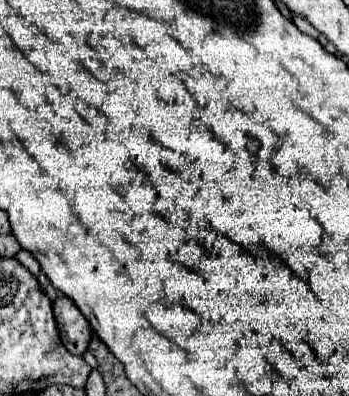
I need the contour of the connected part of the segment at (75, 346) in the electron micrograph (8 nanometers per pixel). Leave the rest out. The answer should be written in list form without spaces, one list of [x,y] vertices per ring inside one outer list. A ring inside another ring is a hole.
[[[58,297],[52,303],[52,307],[54,307],[60,341],[70,353],[82,355],[90,343],[90,333],[92,333],[90,323],[84,319],[84,315],[68,297]]]

